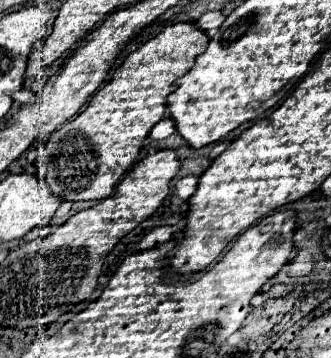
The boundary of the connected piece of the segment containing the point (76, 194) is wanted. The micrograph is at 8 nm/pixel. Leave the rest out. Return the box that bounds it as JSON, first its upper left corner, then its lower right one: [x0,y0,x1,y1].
[36,23,210,201]

